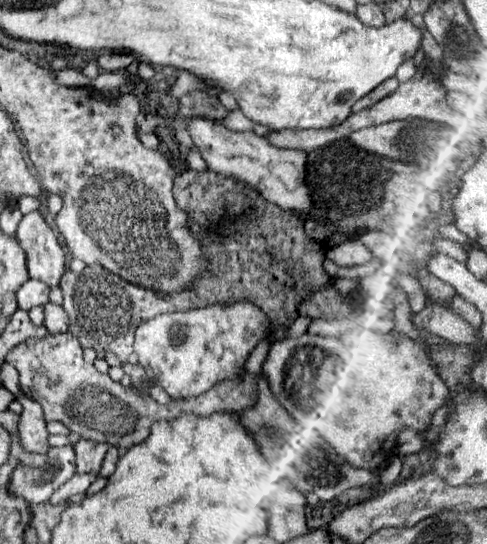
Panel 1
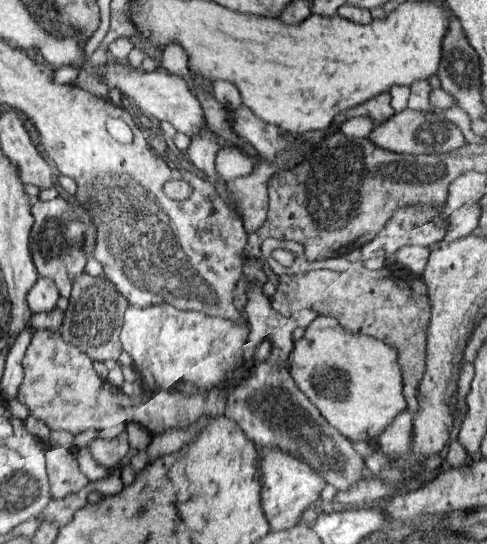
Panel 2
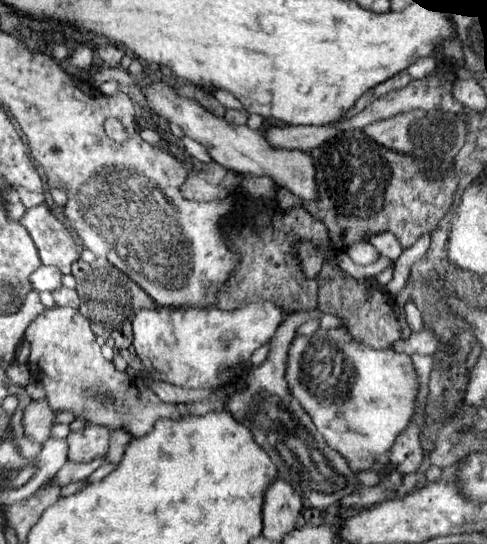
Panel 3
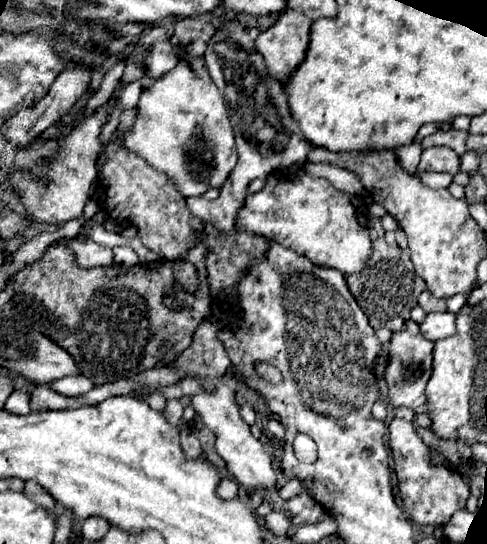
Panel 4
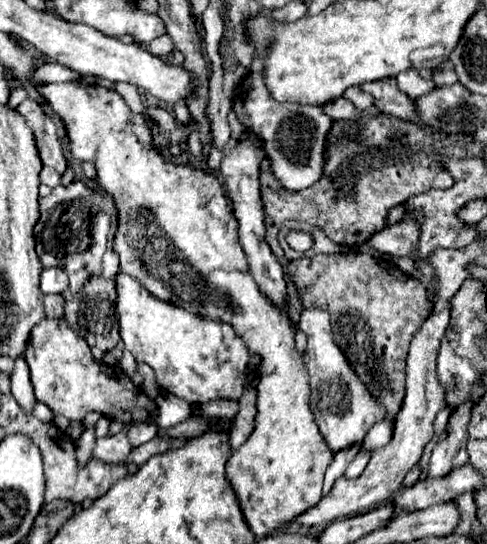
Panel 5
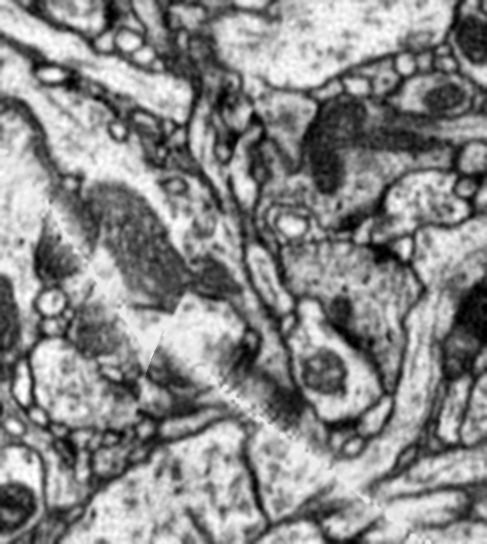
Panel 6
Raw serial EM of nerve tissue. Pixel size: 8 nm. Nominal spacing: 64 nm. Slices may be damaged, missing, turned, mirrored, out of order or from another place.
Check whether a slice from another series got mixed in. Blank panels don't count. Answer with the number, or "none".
none

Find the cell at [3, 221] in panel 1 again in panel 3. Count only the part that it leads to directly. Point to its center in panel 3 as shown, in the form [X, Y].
[15, 211]

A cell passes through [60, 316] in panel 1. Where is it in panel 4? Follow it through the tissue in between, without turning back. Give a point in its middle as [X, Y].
[428, 302]

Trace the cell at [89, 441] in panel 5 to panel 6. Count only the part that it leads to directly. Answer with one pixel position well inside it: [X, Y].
[83, 458]

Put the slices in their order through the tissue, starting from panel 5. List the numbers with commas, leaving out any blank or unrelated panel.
5, 6, 2, 4, 3, 1

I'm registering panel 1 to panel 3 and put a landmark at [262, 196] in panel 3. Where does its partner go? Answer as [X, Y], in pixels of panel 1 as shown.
[244, 201]

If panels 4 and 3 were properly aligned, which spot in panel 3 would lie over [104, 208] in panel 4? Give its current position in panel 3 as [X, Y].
[396, 293]

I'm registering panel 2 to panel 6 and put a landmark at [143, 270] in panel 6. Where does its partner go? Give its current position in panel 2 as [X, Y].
[148, 267]

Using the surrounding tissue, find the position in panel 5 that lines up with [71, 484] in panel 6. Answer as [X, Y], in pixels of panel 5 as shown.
[69, 481]

